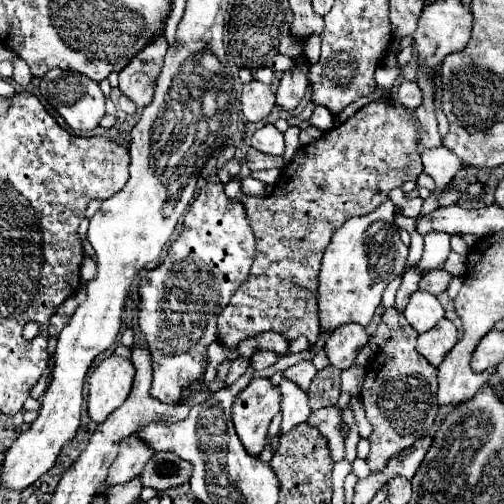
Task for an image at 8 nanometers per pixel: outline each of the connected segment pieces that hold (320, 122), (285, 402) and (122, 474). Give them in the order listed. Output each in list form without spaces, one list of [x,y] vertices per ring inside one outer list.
[[[314,107],[314,113],[308,121],[310,121],[310,125],[320,127],[324,131],[332,127],[332,115],[330,115],[330,111],[326,111],[326,107]]]
[[[282,379],[280,395],[282,395],[280,411],[284,415],[280,429],[294,429],[296,425],[300,425],[302,421],[308,419],[312,409],[308,407],[308,397],[306,397],[306,393],[302,389],[298,389],[288,379]]]
[[[132,435],[128,439],[122,439],[118,457],[110,465],[106,483],[110,483],[110,487],[128,483],[130,479],[134,479],[136,475],[142,473],[142,467],[150,461],[152,455],[154,455],[154,451],[150,447],[146,447],[138,437]]]

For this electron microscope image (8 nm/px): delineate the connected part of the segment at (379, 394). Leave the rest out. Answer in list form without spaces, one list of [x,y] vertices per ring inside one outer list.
[[[394,307],[386,309],[382,319],[392,329],[392,337],[376,353],[362,387],[362,403],[366,409],[366,417],[374,427],[374,433],[368,439],[372,445],[372,451],[368,455],[368,467],[372,471],[382,471],[390,457],[412,447],[420,437],[426,437],[438,413],[438,371],[414,349],[418,333],[410,327],[410,323],[406,323],[404,315],[398,315]]]

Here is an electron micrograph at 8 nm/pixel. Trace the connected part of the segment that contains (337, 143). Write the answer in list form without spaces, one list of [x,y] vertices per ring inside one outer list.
[[[374,101],[366,107],[362,107],[354,117],[350,117],[348,121],[344,121],[342,125],[330,129],[322,139],[318,141],[312,141],[308,145],[302,145],[296,155],[292,157],[292,161],[282,169],[282,177],[280,181],[276,183],[274,191],[268,195],[268,197],[252,197],[252,195],[246,195],[242,193],[242,185],[240,185],[240,179],[234,177],[232,181],[226,183],[226,195],[230,199],[238,199],[242,201],[242,205],[246,207],[246,215],[250,219],[250,227],[254,231],[254,237],[258,239],[256,243],[256,257],[254,257],[254,265],[250,269],[250,279],[246,279],[246,283],[242,283],[242,287],[232,295],[228,307],[222,311],[222,315],[218,317],[218,341],[230,349],[236,349],[238,343],[244,339],[244,337],[250,337],[250,335],[258,335],[258,333],[264,333],[264,331],[276,331],[280,333],[288,343],[298,339],[300,335],[304,335],[308,339],[308,349],[314,347],[314,343],[318,341],[318,311],[316,311],[316,287],[318,287],[318,271],[320,271],[320,263],[322,263],[322,255],[324,255],[324,249],[328,247],[334,231],[338,227],[342,227],[350,217],[358,217],[358,215],[368,215],[370,211],[374,211],[378,205],[382,205],[384,201],[388,201],[388,193],[396,187],[402,187],[402,183],[406,181],[416,181],[418,175],[422,173],[422,161],[420,161],[420,153],[416,149],[416,143],[418,143],[418,127],[416,127],[416,119],[414,115],[410,113],[410,109],[404,109],[400,103],[394,103],[394,101]]]

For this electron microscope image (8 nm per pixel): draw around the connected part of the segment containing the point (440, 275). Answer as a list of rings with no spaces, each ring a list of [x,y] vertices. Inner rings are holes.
[[[430,271],[428,275],[424,275],[422,279],[420,279],[420,289],[422,291],[428,291],[428,293],[432,293],[432,295],[438,295],[438,293],[442,293],[442,291],[446,291],[448,289],[448,283],[450,283],[450,273],[446,273],[446,271]]]

